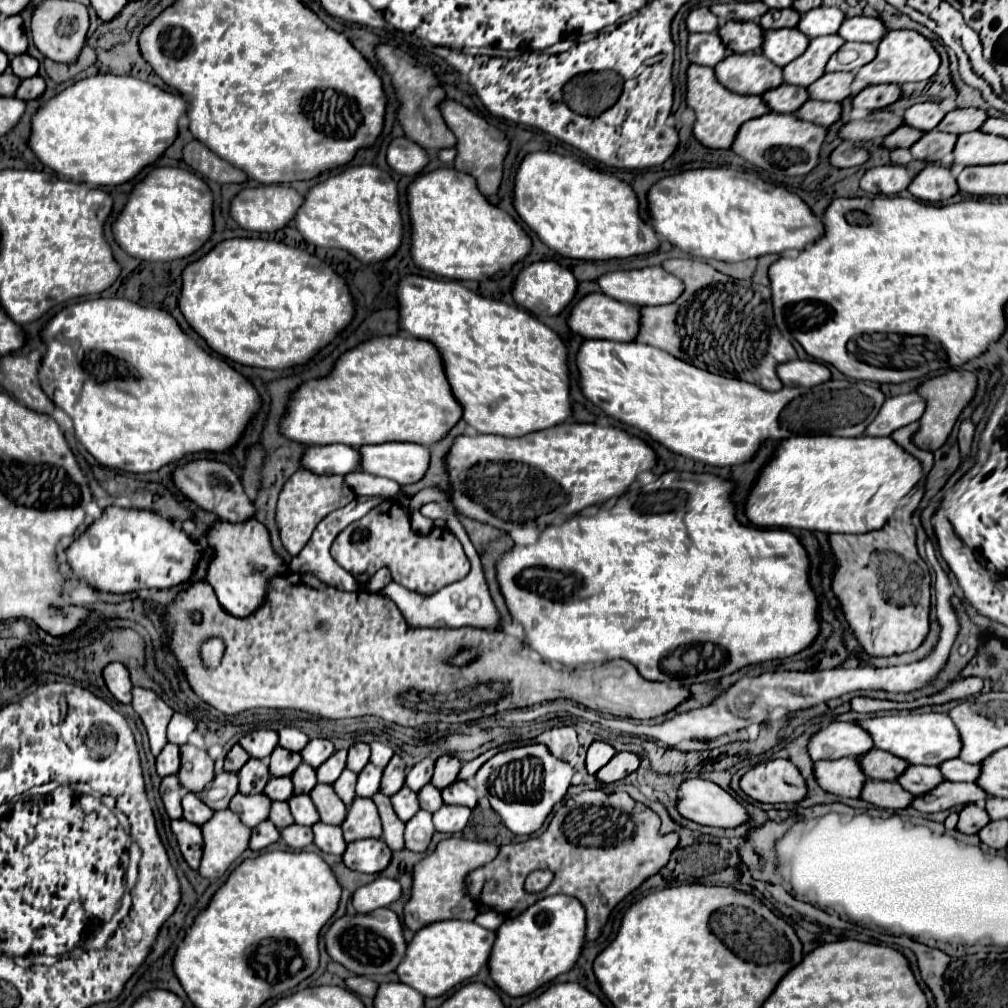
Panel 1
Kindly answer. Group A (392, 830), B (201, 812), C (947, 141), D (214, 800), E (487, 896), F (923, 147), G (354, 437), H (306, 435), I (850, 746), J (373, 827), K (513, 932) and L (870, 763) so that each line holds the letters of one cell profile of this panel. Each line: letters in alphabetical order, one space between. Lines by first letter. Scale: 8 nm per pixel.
A
B
C F
D
E
G H
I
J
K
L

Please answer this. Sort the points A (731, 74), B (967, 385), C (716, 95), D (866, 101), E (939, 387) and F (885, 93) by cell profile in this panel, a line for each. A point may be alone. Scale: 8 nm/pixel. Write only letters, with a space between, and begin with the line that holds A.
A
B E
C
D F

